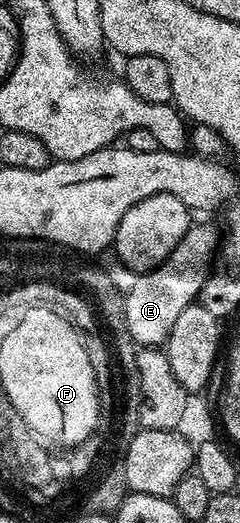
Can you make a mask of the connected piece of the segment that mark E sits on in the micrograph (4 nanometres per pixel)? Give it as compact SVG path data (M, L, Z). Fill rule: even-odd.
M194 223L154 270L138 273L135 288L125 295L127 328L138 347L161 348L169 341L171 330L175 328L183 308L198 301L203 284L210 276L220 243L220 229L211 224Z

